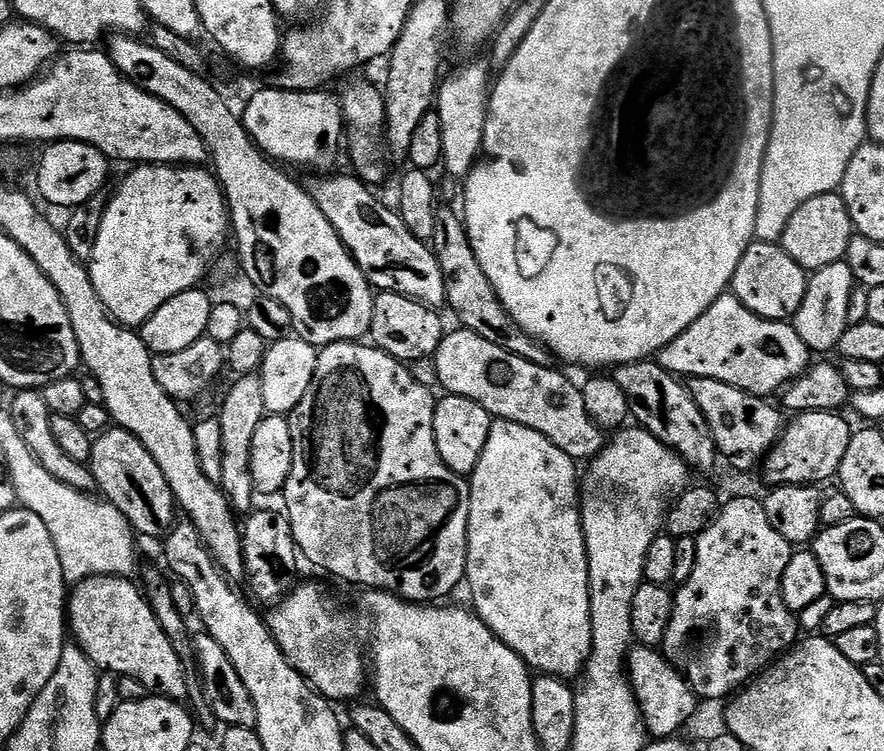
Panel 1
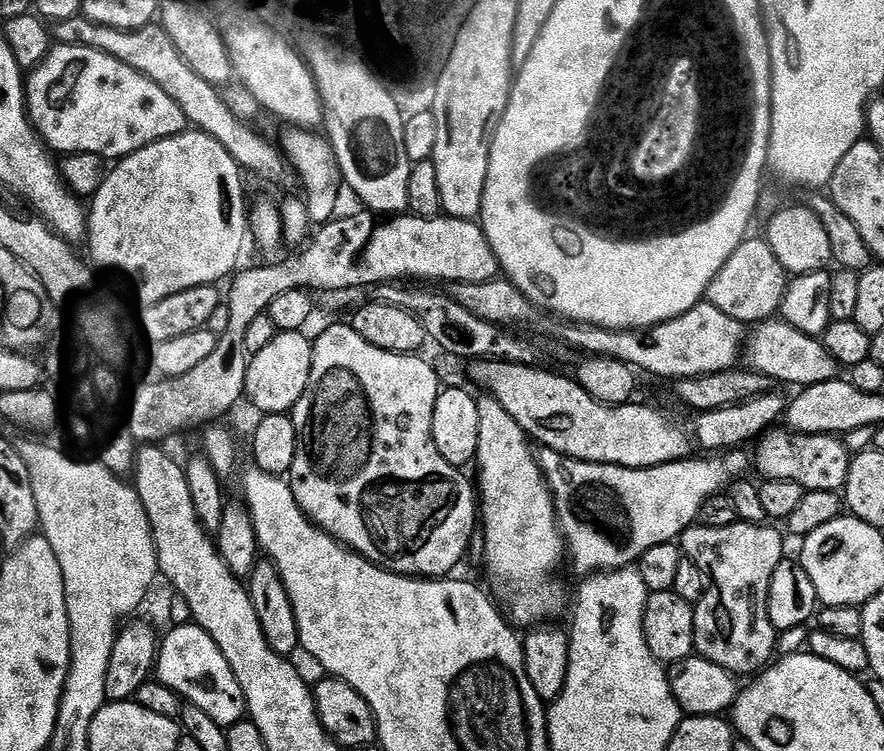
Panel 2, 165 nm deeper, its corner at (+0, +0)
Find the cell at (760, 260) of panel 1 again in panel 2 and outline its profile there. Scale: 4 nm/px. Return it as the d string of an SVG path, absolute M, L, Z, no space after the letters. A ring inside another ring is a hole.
M746 238L738 250L726 258L726 266L714 274L714 282L710 282L706 297L707 303L718 306L722 314L730 314L730 318L745 326L763 324L779 313L790 279L790 274L774 255L774 250L770 250L767 239L752 239Z

